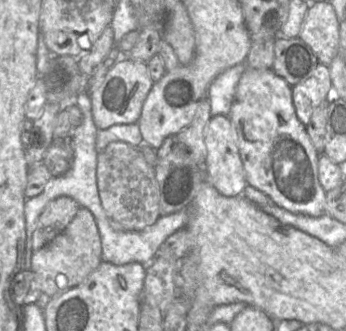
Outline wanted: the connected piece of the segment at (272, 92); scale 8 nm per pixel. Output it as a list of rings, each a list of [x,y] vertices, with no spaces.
[[[246,67],[236,86],[228,117],[247,185],[290,212],[319,217],[325,213],[326,194],[318,179],[320,153],[314,148],[306,125],[296,116],[291,89],[272,69]]]

